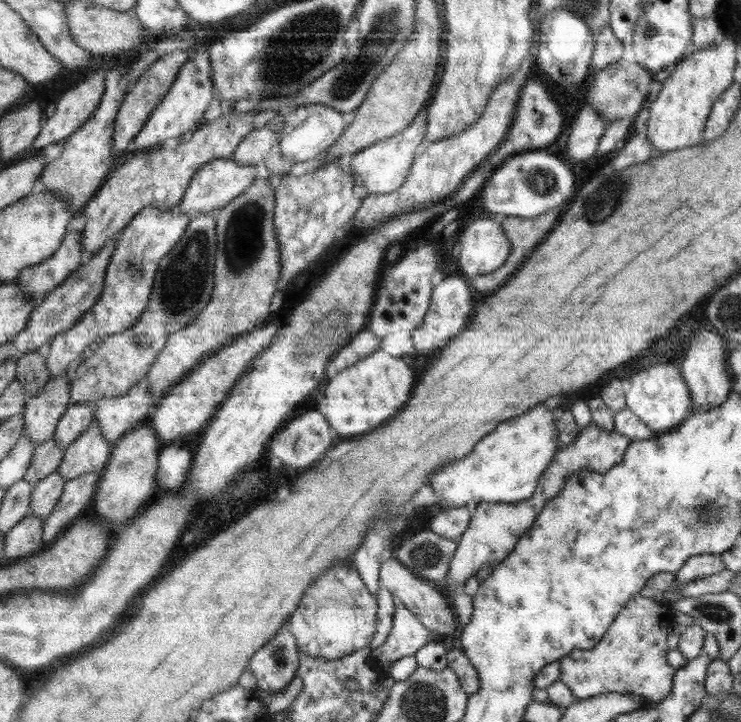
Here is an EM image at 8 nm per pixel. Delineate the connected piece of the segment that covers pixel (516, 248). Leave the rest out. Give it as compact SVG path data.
M556 209L555 212L546 212L536 218L499 217L506 237L510 239L512 252L500 268L488 276L469 281L474 293L488 293L504 286L504 282L523 265L533 249L558 225L561 216L561 210Z

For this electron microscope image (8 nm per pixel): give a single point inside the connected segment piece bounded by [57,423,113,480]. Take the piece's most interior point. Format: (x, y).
(90, 451)

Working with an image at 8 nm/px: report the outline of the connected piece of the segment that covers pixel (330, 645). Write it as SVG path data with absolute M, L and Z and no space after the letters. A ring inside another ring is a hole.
M351 562L336 564L305 590L299 607L289 618L288 628L296 638L299 652L308 653L311 658L338 660L371 644L376 633L377 610L376 597L368 591Z

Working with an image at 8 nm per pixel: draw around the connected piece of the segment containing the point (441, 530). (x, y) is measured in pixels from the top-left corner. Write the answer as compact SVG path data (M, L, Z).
M464 506L441 509L430 521L429 530L458 544L472 515Z

